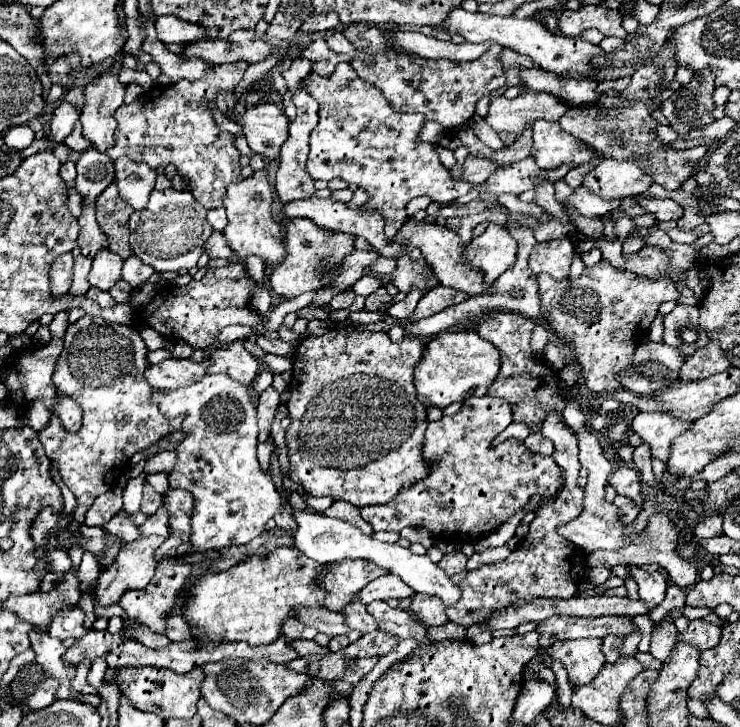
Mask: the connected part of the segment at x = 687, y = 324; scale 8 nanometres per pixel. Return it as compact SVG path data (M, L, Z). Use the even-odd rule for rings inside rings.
M676 304L676 308L664 316L664 342L670 346L676 346L678 350L682 350L684 356L692 356L692 352L700 346L708 344L708 336L702 330L700 322L698 322L698 306L688 306L688 304ZM684 328L694 328L698 332L698 340L694 344L686 344L680 338L680 332Z

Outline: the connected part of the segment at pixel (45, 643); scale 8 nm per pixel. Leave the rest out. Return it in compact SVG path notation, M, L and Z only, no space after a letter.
M30 630L30 644L32 644L32 650L36 652L36 662L52 676L60 682L60 688L56 692L56 698L58 700L66 700L66 698L72 698L72 700L80 700L80 698L86 698L78 692L72 690L70 682L74 678L74 666L66 664L62 660L62 654L66 652L62 640L58 638L52 638L48 636L46 632L38 632L38 630Z

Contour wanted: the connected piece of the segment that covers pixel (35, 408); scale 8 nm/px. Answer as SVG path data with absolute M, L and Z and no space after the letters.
M34 400L32 406L26 410L26 418L28 418L26 424L30 424L30 428L38 432L38 430L42 430L42 426L48 424L48 416L50 416L50 412L42 404L42 400Z

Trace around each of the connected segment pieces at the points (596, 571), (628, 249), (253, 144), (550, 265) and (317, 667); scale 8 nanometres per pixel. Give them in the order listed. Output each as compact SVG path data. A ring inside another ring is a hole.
M596 566L596 568L592 568L590 570L590 582L594 584L594 586L600 586L600 584L604 584L608 578L612 576L612 570L608 570L608 568L604 568L604 566Z
M630 236L628 240L624 240L624 256L632 256L632 254L640 252L642 246L644 246L644 240L642 240L642 238Z
M226 90L218 94L216 108L226 118L230 118L242 126L252 152L258 152L270 160L278 158L280 146L288 138L290 120L286 118L286 114L274 102L268 102L268 100L262 100L260 104L254 104L254 106L246 106L242 116L238 116L236 112L228 114L226 94L228 94Z
M570 238L537 243L530 254L528 265L535 275L548 274L554 280L562 280L568 278L574 252L576 250Z
M376 630L376 632L370 632L370 634L364 634L362 638L358 638L354 644L338 650L338 652L330 652L322 658L296 658L287 664L290 670L294 672L301 672L310 674L310 676L318 676L318 678L326 678L326 680L346 680L350 684L358 684L374 666L376 662L386 656L390 650L394 650L398 646L398 638L386 634L384 630Z

